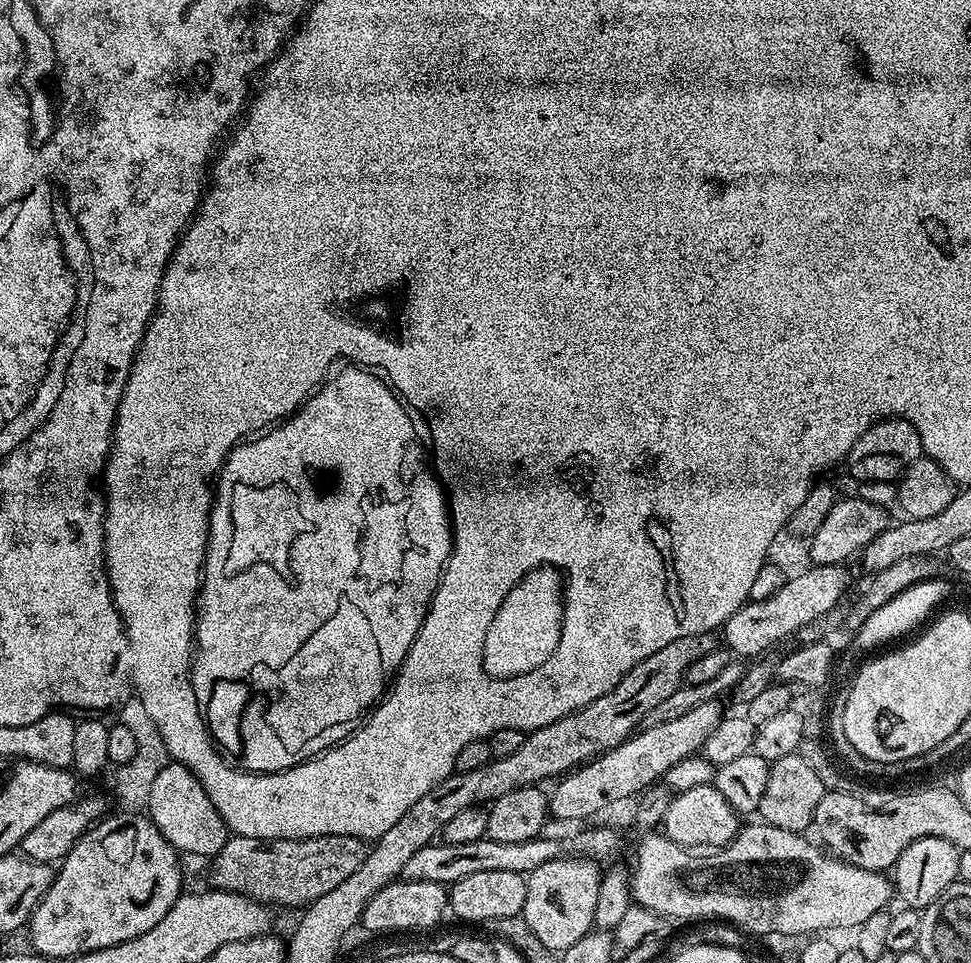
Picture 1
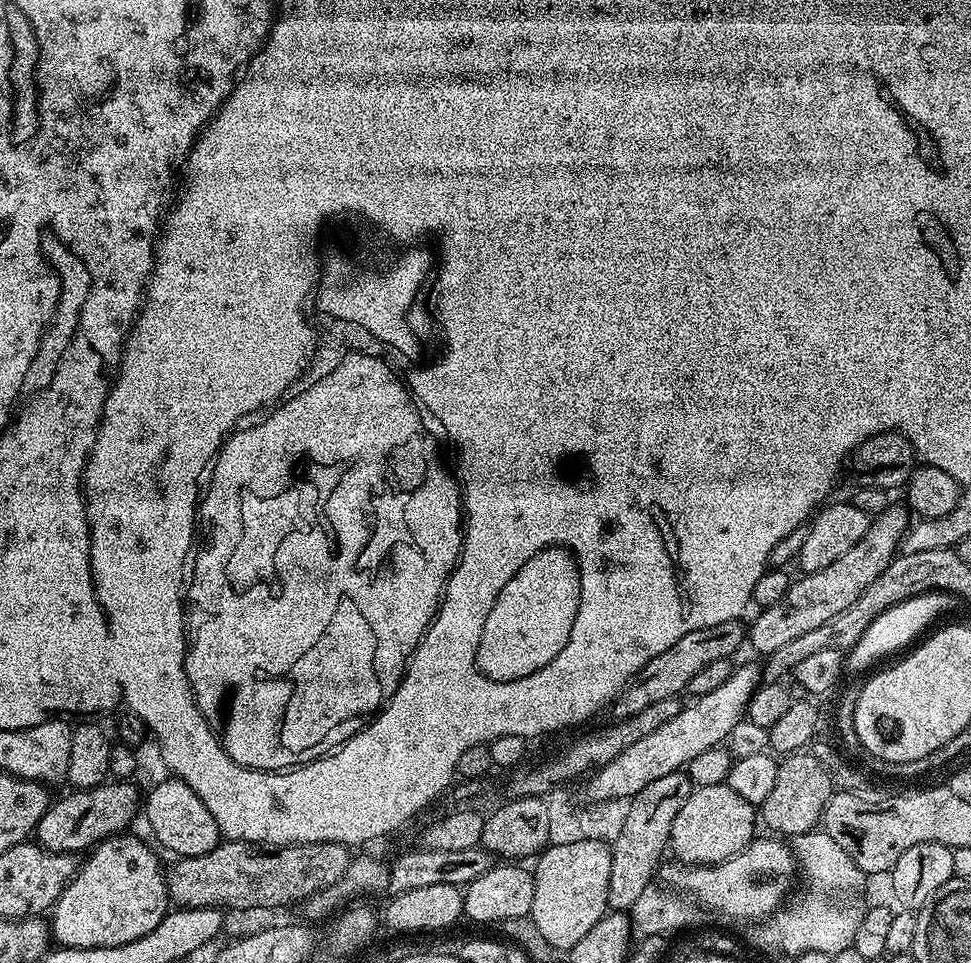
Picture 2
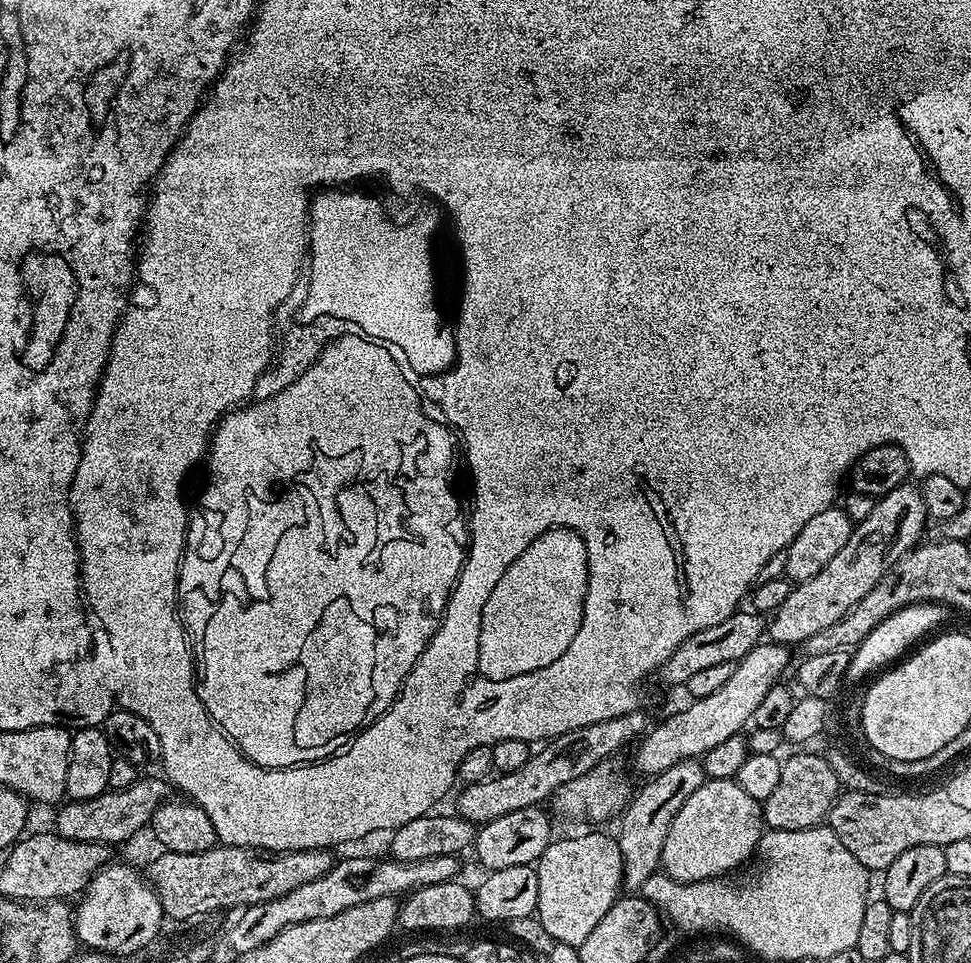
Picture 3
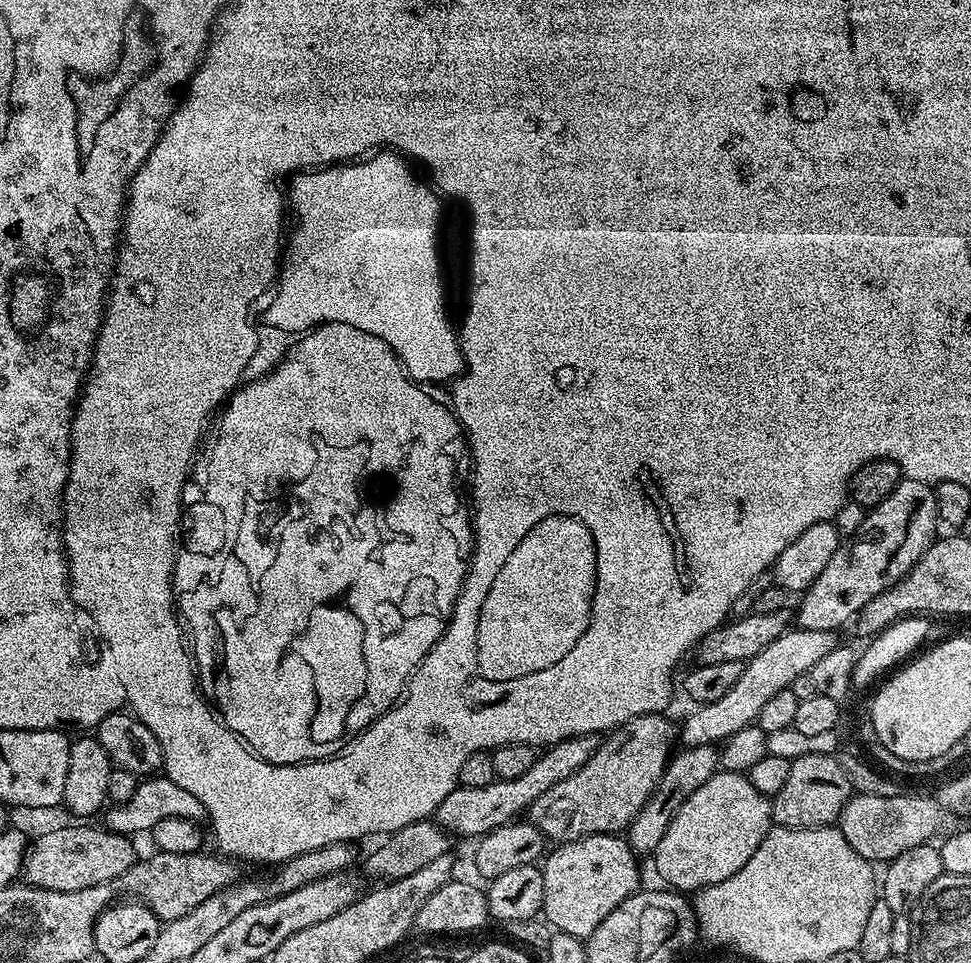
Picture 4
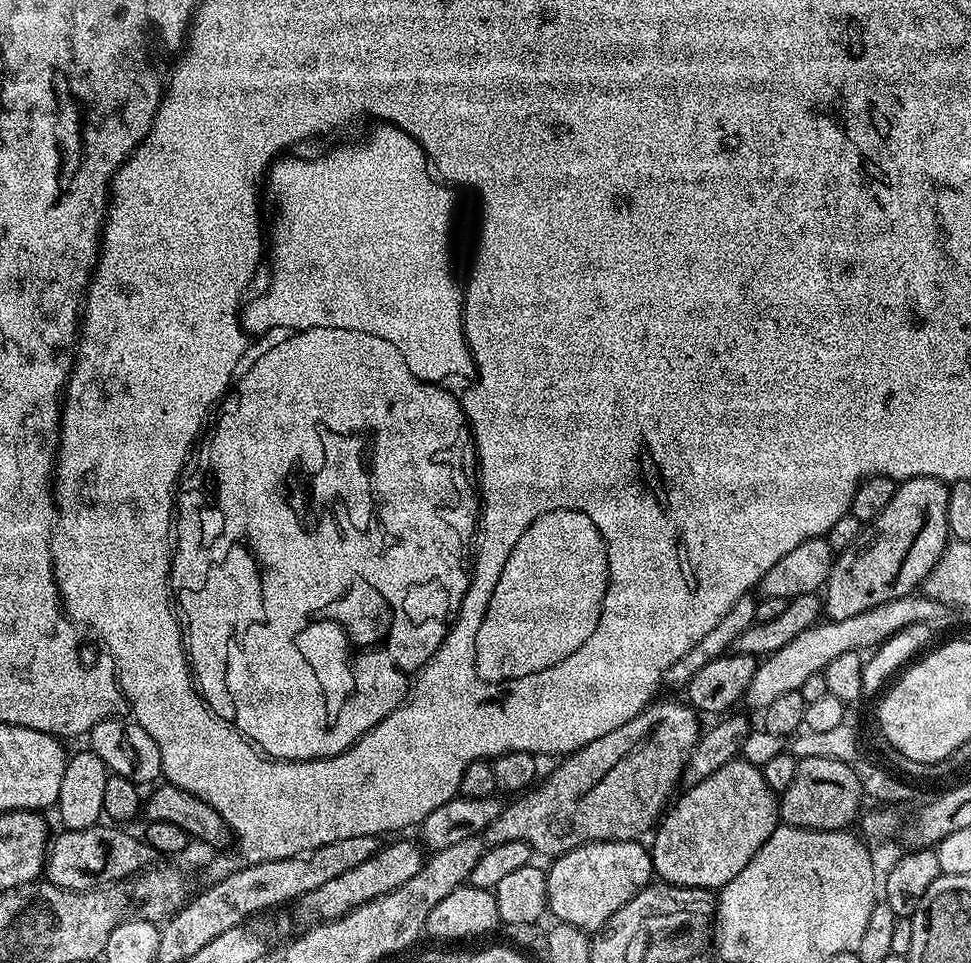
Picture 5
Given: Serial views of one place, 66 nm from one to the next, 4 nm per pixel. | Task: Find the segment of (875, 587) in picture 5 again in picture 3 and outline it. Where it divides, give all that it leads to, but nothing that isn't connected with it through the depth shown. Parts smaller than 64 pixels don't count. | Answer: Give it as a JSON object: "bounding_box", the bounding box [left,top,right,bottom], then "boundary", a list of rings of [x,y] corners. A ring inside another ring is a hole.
{"bounding_box":[766,484,930,646],"boundary":[[[899,484],[890,494],[879,497],[870,518],[853,527],[842,550],[834,554],[814,578],[793,587],[790,598],[786,598],[767,621],[766,636],[771,643],[800,646],[820,630],[833,626],[857,606],[903,556],[921,543],[924,523],[929,523],[930,517],[919,487],[910,485]]]}

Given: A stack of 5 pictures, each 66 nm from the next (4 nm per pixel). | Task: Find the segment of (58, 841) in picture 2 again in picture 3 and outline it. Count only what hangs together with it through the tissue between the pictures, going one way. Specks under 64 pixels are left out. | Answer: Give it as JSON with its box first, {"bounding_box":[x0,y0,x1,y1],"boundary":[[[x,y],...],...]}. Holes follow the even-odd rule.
{"bounding_box":[54,776,170,845],"boundary":[[[148,776],[145,780],[144,777],[137,778],[130,786],[103,792],[98,798],[65,803],[56,816],[54,830],[62,838],[70,838],[78,842],[123,845],[132,834],[151,825],[154,810],[158,810],[169,799],[170,785],[167,779],[157,776]]]}

